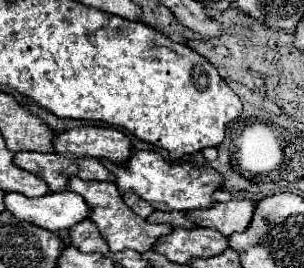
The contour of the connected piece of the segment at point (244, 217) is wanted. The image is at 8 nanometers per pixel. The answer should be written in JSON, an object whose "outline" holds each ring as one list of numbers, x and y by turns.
{"outline":[[228,201,228,203,214,203,210,209,202,211,188,211,188,219,198,227,210,227,226,237,236,231,244,231,252,219,254,203,252,201]]}

